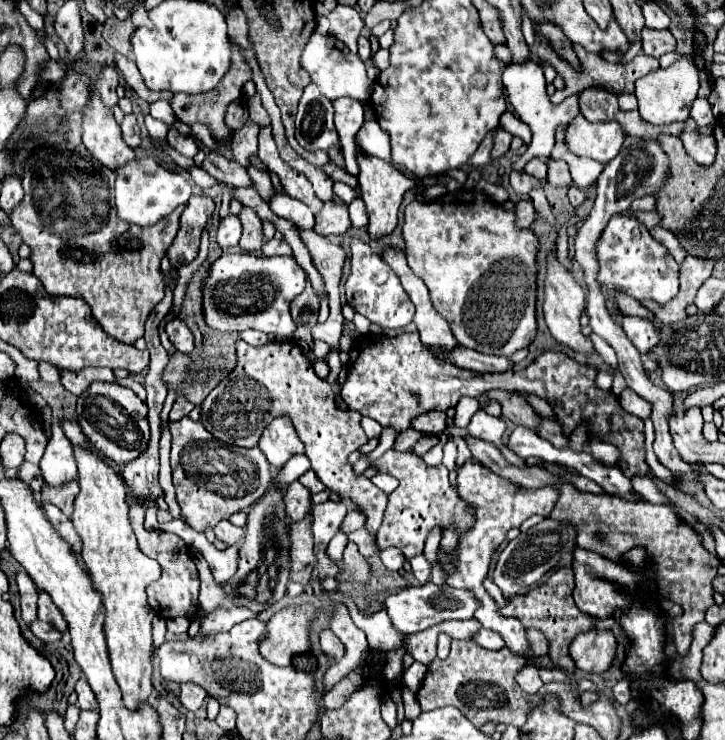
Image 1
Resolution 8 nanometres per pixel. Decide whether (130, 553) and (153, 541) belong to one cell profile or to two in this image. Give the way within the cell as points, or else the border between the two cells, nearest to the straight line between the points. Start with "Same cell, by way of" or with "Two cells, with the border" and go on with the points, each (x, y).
Two cells, with the border (128, 501), (129, 519), (140, 550), (146, 556), (157, 560), (161, 566), (160, 579), (157, 579), (157, 582), (147, 587), (148, 604), (157, 615)

